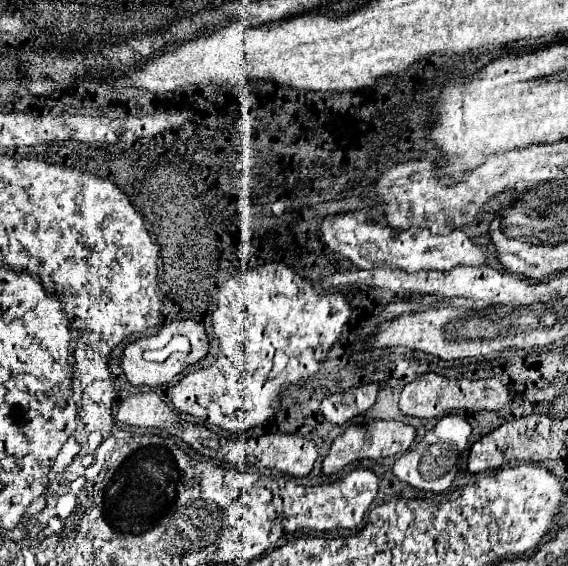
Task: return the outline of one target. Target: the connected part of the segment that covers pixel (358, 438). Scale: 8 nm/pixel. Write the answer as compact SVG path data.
M372 421L366 425L350 425L330 447L322 471L324 475L334 475L342 471L346 465L362 459L380 459L380 457L394 457L402 455L410 449L410 445L416 439L416 429L410 425L404 425L400 421Z

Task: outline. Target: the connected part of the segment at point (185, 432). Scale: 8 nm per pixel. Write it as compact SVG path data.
M136 393L126 397L116 413L116 419L132 425L132 427L152 427L152 429L162 429L178 439L182 439L184 443L188 443L192 449L196 449L198 453L206 455L206 457L218 457L216 451L212 453L212 449L204 447L200 443L200 437L212 435L212 431L208 431L204 425L196 425L196 423L186 423L178 413L174 413L160 395L156 393Z

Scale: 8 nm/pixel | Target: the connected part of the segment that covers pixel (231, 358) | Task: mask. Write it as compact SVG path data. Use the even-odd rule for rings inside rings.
M266 263L262 267L238 275L238 281L228 281L222 287L222 291L218 293L218 307L212 313L214 333L220 341L220 357L210 367L184 375L172 389L172 405L178 411L192 415L206 425L216 425L230 433L244 433L256 425L266 423L274 411L274 401L278 393L284 389L284 385L296 383L298 379L314 375L320 369L326 351L340 337L340 331L349 322L351 315L352 309L348 307L344 295L320 295L318 291L314 291L308 279L294 273L294 269L290 269L284 263ZM318 345L322 345L324 349L320 353L322 357L316 357ZM278 349L286 349L290 359L286 369L274 375L272 355Z

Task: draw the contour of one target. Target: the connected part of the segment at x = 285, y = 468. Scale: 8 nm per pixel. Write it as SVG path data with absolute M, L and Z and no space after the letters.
M270 433L258 439L250 437L250 453L244 463L252 463L258 469L276 469L292 477L306 477L316 457L318 447L310 439Z

